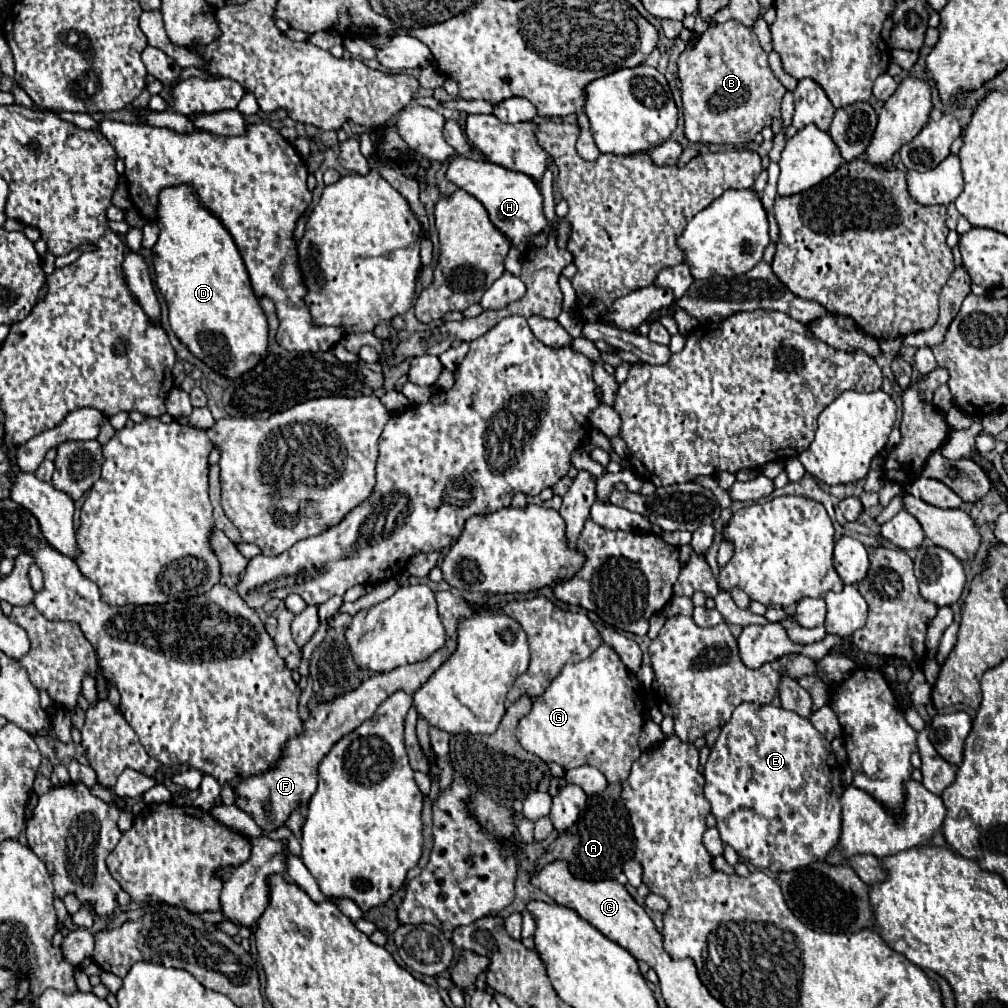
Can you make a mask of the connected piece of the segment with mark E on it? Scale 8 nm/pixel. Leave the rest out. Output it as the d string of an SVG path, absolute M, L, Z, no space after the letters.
M751 702L739 704L735 708L729 724L725 724L721 728L721 734L719 734L715 746L711 748L709 760L705 764L703 776L705 776L705 798L711 804L711 814L717 820L717 830L721 834L721 840L725 844L729 844L739 854L739 858L745 860L745 862L749 862L751 866L755 866L759 870L771 870L771 872L791 872L791 870L805 868L811 862L827 860L829 852L833 852L837 848L839 838L841 838L841 804L839 804L839 798L841 798L841 792L843 792L841 766L835 760L835 754L831 750L831 744L809 722L809 718L797 716L795 712L789 712L789 710L785 710L781 706L773 706L773 704L751 704Z

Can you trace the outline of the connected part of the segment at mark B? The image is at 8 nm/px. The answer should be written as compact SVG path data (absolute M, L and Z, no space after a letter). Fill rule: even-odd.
M735 20L707 28L699 42L679 56L679 80L683 92L685 136L695 144L727 144L733 148L745 148L765 126L771 126L771 122L781 116L781 98L787 92L783 84L775 80L767 54L759 46L755 32Z

